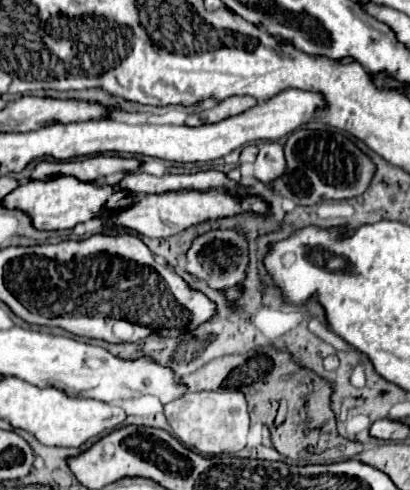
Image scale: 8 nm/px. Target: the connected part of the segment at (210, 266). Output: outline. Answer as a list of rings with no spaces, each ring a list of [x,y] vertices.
[[[210,229],[198,235],[190,249],[184,253],[184,271],[194,279],[208,283],[208,287],[224,293],[224,299],[232,311],[238,309],[238,299],[244,291],[244,279],[248,271],[248,237],[236,229]]]

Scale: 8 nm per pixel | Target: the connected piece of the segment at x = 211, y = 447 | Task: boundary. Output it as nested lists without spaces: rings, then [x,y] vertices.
[[[186,393],[164,407],[174,437],[200,455],[222,455],[240,451],[248,437],[248,405],[242,393]]]

